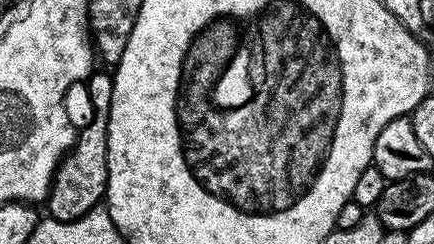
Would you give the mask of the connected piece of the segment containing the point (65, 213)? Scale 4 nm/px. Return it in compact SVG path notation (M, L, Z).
M94 71L87 81L89 100L93 103L93 121L85 129L76 133L72 148L61 158L61 164L53 175L53 185L49 187L48 215L59 222L71 222L83 218L93 208L104 201L107 186L107 126L111 110L113 78L107 71Z

